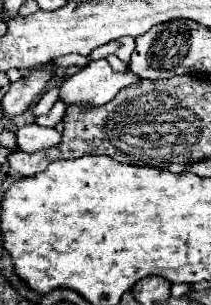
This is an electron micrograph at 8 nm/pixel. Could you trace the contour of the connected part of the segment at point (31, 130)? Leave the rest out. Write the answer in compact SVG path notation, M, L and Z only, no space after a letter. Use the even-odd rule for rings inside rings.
M25 125L17 131L17 145L21 151L37 153L41 149L57 145L61 139L61 133L57 129L41 127L41 125Z

